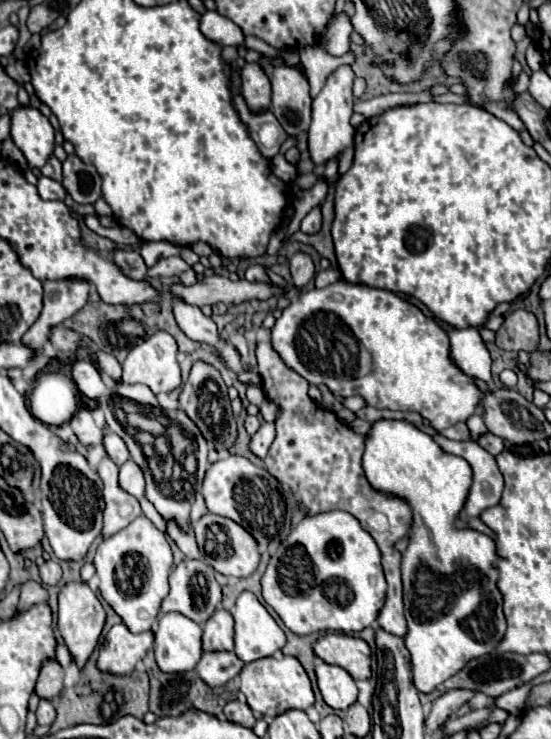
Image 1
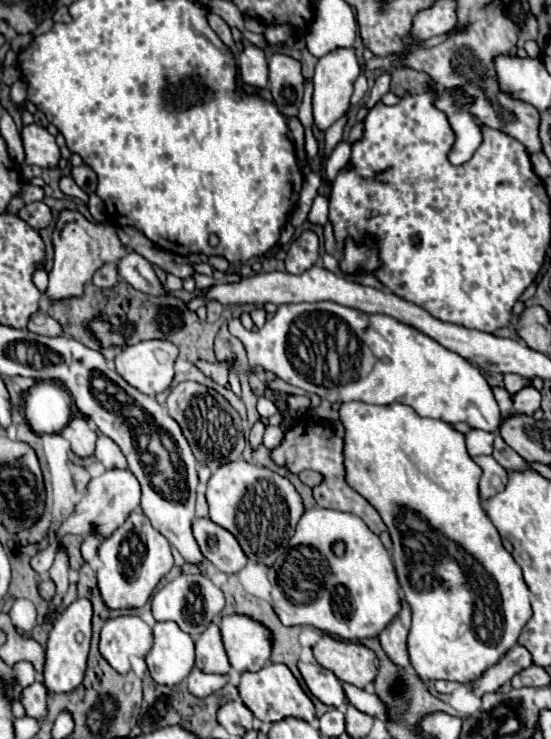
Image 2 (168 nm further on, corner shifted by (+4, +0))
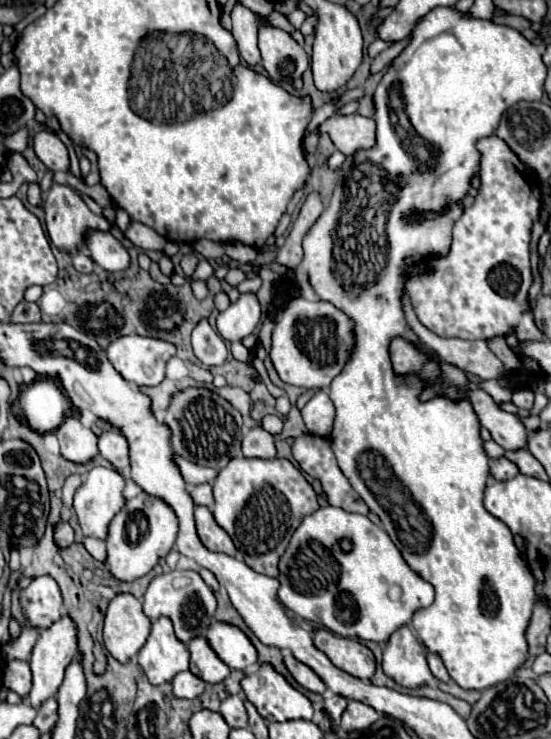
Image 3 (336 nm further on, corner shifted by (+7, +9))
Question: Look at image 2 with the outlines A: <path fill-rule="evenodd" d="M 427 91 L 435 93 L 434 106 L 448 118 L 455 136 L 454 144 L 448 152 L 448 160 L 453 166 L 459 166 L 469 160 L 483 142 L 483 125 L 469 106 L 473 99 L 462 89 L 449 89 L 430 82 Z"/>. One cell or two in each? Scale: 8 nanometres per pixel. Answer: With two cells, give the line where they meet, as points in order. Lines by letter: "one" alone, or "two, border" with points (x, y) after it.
A: one

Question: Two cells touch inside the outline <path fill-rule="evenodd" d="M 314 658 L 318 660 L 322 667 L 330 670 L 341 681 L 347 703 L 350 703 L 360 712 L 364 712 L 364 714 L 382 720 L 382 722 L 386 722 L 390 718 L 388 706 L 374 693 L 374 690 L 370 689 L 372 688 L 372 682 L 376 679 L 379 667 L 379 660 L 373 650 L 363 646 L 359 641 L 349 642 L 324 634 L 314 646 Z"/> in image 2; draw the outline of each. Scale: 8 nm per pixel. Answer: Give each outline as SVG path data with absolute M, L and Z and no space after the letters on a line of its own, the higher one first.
M324 634L314 646L314 658L335 674L341 683L346 682L360 689L372 688L378 673L376 653L359 641L349 642Z
M342 683L344 695L346 695L347 703L372 717L386 722L390 718L390 710L383 700L374 693L372 689L360 689L357 686Z

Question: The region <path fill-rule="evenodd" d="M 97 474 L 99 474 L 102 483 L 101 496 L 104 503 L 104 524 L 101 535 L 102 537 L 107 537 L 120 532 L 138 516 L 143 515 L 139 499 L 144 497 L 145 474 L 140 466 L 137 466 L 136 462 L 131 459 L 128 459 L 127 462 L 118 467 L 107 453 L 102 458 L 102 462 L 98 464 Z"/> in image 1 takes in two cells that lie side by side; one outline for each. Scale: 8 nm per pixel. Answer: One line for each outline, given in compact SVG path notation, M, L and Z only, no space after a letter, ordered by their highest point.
M106 453L98 464L99 477L102 483L103 528L102 537L112 536L123 530L130 522L143 515L139 499L128 494L119 483L119 467Z
M131 459L119 467L120 486L136 499L144 497L144 478L144 471Z

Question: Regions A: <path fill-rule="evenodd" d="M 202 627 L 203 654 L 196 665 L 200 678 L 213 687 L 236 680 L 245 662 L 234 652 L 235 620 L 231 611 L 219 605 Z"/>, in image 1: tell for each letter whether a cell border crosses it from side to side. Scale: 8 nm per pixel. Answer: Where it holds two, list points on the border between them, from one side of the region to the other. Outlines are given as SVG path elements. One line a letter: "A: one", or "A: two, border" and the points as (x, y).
A: two, border (203, 651), (218, 650), (233, 651)

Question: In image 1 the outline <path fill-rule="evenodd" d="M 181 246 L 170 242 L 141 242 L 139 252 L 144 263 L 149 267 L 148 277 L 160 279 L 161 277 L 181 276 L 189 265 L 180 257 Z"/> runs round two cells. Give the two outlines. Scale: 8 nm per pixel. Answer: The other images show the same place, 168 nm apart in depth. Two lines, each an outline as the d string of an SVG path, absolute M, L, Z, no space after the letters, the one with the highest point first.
M165 241L141 242L141 247L139 247L141 258L148 267L154 266L159 260L166 259L166 257L180 255L180 251L181 246Z
M177 255L159 260L154 266L149 267L147 275L149 280L160 279L161 277L179 277L186 270L189 270L189 265L182 260L180 255Z

